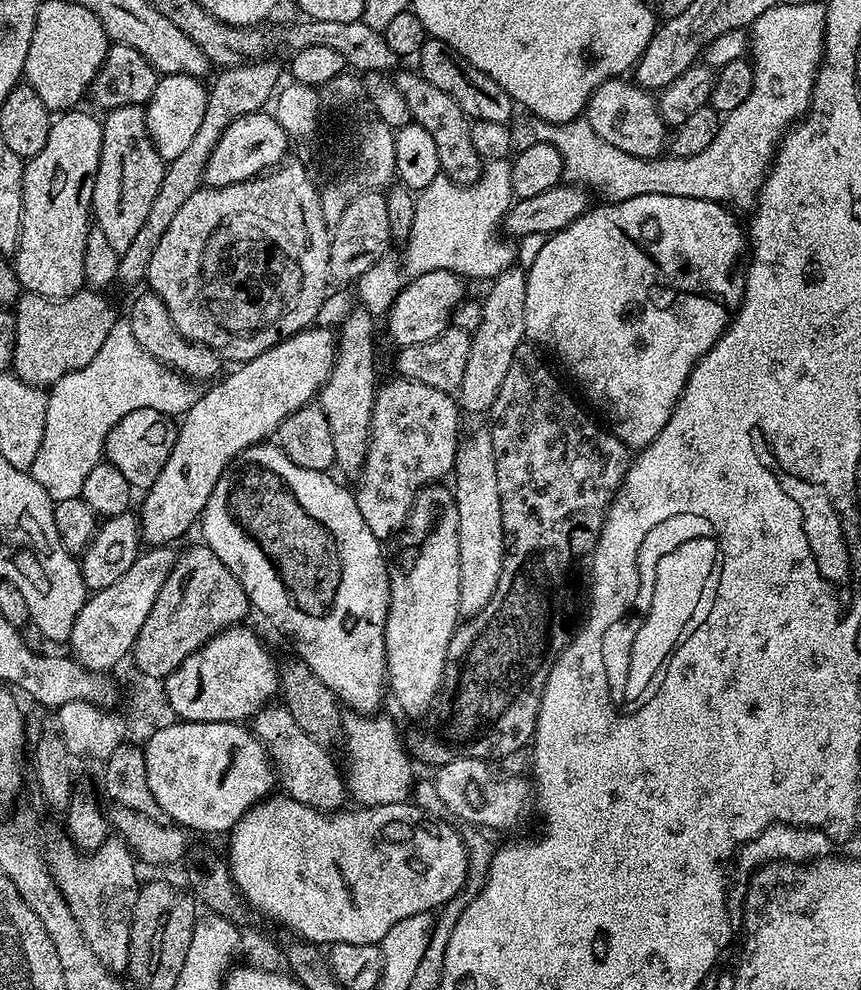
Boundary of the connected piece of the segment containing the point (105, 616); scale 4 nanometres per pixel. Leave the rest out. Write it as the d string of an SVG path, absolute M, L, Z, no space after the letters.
M152 546L141 551L136 557L134 566L122 574L114 586L106 586L106 590L98 590L89 595L88 601L78 610L78 618L74 618L74 630L70 641L71 655L84 668L94 672L107 673L108 668L120 664L131 653L136 644L138 630L142 630L142 622L146 622L146 614L154 606L154 598L158 598L158 590L162 590L162 582L170 574L178 552L172 546Z

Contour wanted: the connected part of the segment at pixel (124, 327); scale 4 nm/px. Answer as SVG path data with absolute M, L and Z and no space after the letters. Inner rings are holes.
M117 319L110 334L106 334L106 342L102 342L98 354L94 354L94 358L90 358L90 362L86 362L82 370L74 370L51 385L47 393L49 405L46 411L46 428L43 431L42 446L39 447L30 469L32 477L43 486L54 502L79 496L82 486L86 486L86 477L90 475L90 470L94 470L94 466L102 462L104 443L110 430L114 430L114 426L118 426L118 422L122 422L126 414L133 410L158 410L167 416L180 418L190 410L190 406L194 406L194 402L198 402L200 394L201 389L187 376L167 368L161 360L142 350L127 319Z

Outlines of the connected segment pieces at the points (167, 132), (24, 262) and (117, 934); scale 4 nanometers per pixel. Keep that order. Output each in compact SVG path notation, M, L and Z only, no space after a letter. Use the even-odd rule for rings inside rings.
M170 74L157 79L154 94L144 108L144 117L148 137L152 139L156 153L166 162L178 158L178 154L190 146L194 134L198 134L198 126L202 126L202 114L206 114L208 101L208 88L204 83L201 77L186 74Z
M69 110L53 119L52 129L46 138L46 146L27 161L22 178L22 226L20 244L16 248L14 267L21 289L46 300L65 300L85 287L84 259L86 238L90 227L92 191L98 174L98 162L102 158L102 123L88 112Z
M67 838L61 840L61 844L54 845L50 850L47 849L48 872L54 878L60 893L66 898L70 906L70 914L74 914L74 922L78 922L82 934L86 934L86 942L90 942L90 950L98 954L98 962L102 962L102 966L117 974L127 973L130 958L130 926L141 886L141 881L136 880L138 861L128 845L119 838L109 838L102 846L91 849L87 854L78 850L71 840Z

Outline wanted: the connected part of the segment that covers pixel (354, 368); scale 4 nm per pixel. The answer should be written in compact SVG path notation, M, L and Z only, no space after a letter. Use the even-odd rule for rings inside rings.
M356 306L338 328L336 361L328 380L318 393L318 405L329 422L334 442L335 467L344 472L359 473L368 453L368 431L372 421L372 406L376 401L376 356L372 346L374 317L363 307Z

